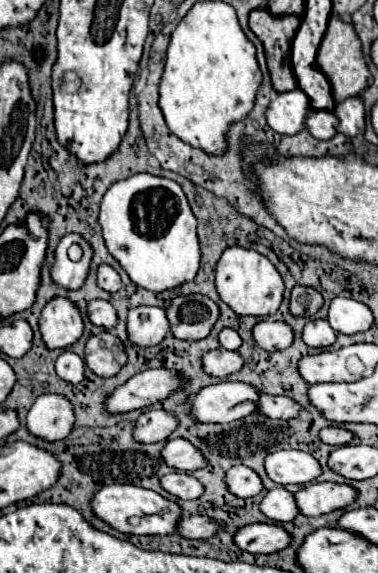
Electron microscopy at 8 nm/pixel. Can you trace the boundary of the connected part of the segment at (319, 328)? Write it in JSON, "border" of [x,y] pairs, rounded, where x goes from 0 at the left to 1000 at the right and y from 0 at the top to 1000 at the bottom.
{"border":[[[831,557],[804,571],[804,599],[820,606],[873,606],[889,595],[889,578],[862,557]]]}

